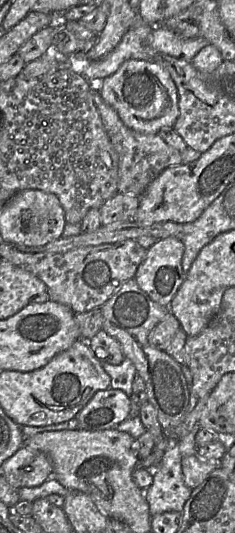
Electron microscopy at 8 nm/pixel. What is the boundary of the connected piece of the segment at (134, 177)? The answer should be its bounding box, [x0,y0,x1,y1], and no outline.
[91,83,182,196]

